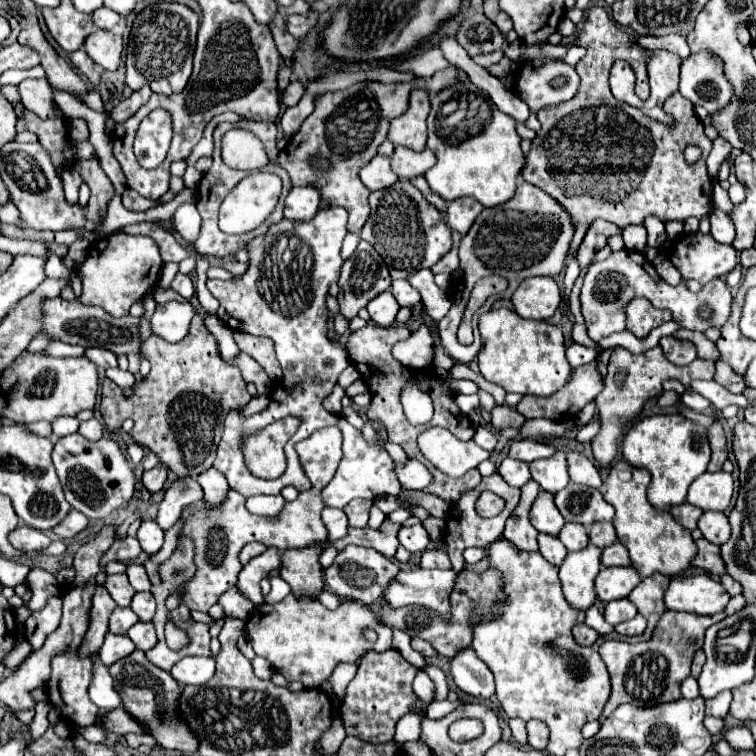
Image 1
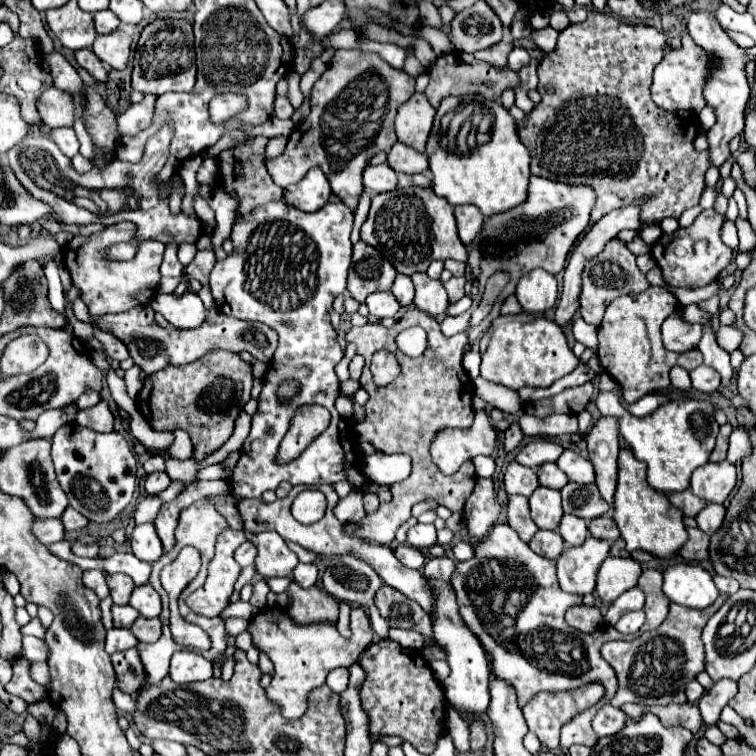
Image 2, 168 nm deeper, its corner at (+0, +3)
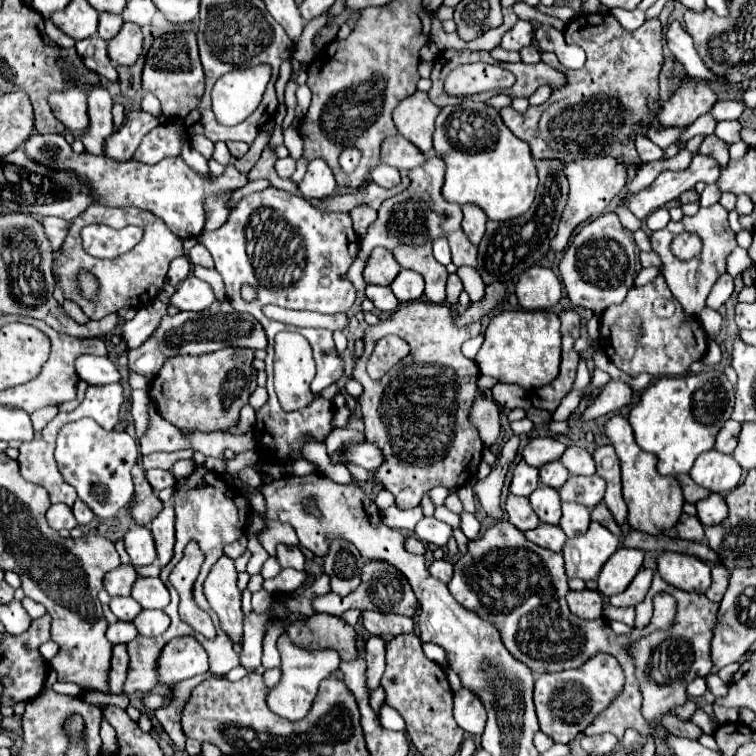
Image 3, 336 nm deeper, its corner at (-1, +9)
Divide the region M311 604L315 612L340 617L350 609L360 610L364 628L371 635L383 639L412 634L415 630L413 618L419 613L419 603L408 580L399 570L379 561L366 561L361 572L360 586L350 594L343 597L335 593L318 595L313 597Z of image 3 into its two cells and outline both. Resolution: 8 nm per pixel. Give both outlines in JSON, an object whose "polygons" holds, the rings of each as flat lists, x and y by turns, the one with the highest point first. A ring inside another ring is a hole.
{"polygons":[[[366,561,361,572,360,586,350,594,343,597,335,593,318,595,313,597,311,604,315,612,340,617,350,609,357,609,362,613,376,611,385,614,399,614,407,618,414,618,416,613,419,613,419,603,408,580,399,570,379,561]],[[365,611,362,613,362,621,364,628,371,635,383,639,399,636,400,634,412,634,415,630,413,618,407,618,399,614]]]}

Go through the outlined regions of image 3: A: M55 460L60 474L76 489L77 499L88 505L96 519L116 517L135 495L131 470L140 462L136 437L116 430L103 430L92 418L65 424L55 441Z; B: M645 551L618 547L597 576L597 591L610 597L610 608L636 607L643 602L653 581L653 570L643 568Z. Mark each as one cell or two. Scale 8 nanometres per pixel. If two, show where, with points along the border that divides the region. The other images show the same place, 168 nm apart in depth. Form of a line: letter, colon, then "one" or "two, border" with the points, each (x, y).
A: one
B: two, border (641, 566), (627, 586), (620, 593), (615, 593), (610, 597)

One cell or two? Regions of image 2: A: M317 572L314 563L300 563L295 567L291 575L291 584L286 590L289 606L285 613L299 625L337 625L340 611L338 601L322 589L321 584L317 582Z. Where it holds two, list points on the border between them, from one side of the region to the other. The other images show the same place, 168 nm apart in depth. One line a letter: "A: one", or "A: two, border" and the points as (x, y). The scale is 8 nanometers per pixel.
A: two, border (292, 581), (295, 581), (302, 587), (318, 584)

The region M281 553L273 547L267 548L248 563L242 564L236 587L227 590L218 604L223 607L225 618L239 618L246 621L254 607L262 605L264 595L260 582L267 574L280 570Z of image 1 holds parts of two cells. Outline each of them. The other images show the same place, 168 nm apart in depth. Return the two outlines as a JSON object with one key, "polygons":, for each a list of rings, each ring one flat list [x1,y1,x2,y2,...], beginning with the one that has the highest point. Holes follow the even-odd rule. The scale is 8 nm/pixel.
{"polygons":[[[273,547,267,548,248,563,242,564,236,583,239,592,253,603,254,607,262,605,264,595,260,587,260,582,266,578,267,574,274,570,280,570,282,562,281,553]],[[237,586,227,590,218,599,218,604,223,607,225,618,239,618,242,621,246,621,254,609,253,603,239,592]]]}

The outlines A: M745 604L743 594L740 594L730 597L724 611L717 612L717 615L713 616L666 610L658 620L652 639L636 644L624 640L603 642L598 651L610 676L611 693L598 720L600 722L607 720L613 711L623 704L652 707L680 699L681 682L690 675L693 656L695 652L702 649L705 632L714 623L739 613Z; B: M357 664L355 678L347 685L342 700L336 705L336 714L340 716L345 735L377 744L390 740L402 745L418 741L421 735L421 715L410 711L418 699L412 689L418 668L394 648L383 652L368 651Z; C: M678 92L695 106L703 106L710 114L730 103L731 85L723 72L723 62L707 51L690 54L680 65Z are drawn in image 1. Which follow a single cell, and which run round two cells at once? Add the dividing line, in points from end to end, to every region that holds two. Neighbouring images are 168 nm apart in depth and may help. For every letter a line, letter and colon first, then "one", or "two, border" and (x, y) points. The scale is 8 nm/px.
A: one
B: two, border (409, 711), (395, 724), (392, 739)
C: one

